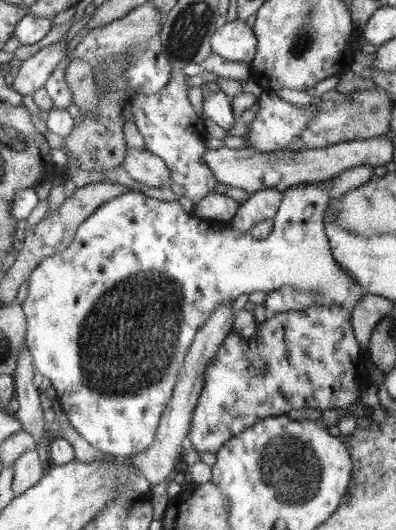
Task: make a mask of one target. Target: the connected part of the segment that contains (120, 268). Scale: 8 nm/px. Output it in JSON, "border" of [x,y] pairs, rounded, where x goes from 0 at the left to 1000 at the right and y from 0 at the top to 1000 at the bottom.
{"border":[[[758,343],[712,362],[712,375],[689,413],[689,430],[667,451],[636,449],[629,438],[606,442],[578,428],[578,419],[505,413],[470,402],[449,379],[417,379],[369,370],[359,362],[326,357],[313,366],[268,377],[232,406],[202,423],[184,457],[152,479],[111,487],[111,494],[71,525],[71,558],[56,570],[68,604],[63,649],[73,657],[96,713],[126,713],[129,730],[141,736],[141,753],[172,787],[177,800],[253,853],[280,860],[323,862],[369,849],[386,830],[422,758],[437,745],[449,706],[465,689],[467,672],[485,649],[495,625],[528,602],[530,591],[561,574],[581,574],[616,555],[636,551],[687,553],[720,542],[740,542],[763,553],[793,553],[806,570],[891,581],[922,555],[904,536],[894,536],[879,517],[859,513],[843,492],[823,434],[818,432],[821,392],[836,385],[831,358],[836,347],[816,343]]]}

